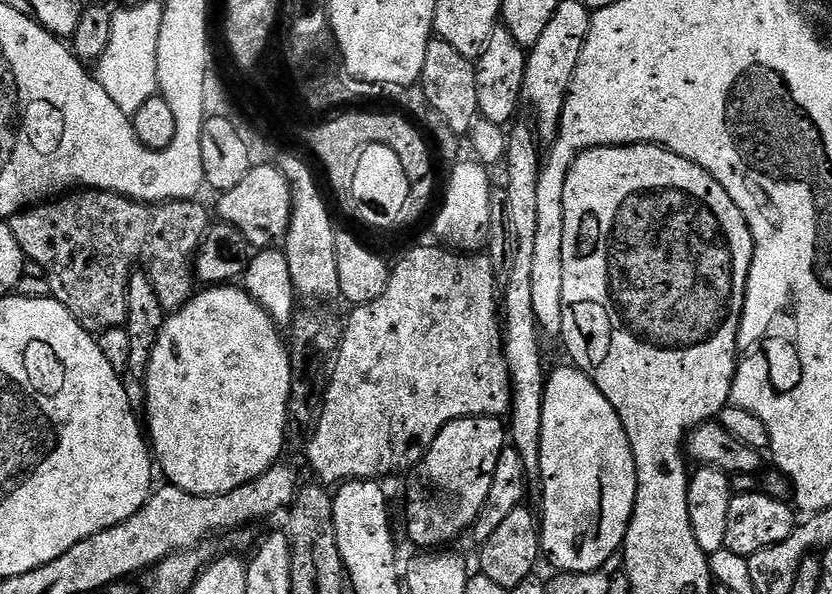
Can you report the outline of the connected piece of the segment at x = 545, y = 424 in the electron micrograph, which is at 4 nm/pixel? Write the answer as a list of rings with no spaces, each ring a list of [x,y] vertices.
[[[575,366],[568,368],[556,368],[547,373],[546,387],[544,390],[544,405],[542,406],[542,470],[540,480],[544,484],[544,516],[542,512],[542,523],[540,525],[540,542],[545,557],[552,559],[552,564],[561,573],[570,572],[598,572],[605,567],[604,563],[612,555],[619,553],[624,547],[624,535],[628,529],[628,523],[634,510],[636,501],[636,467],[634,466],[634,454],[630,450],[630,442],[614,406],[606,402],[606,394],[598,390],[594,381]]]

